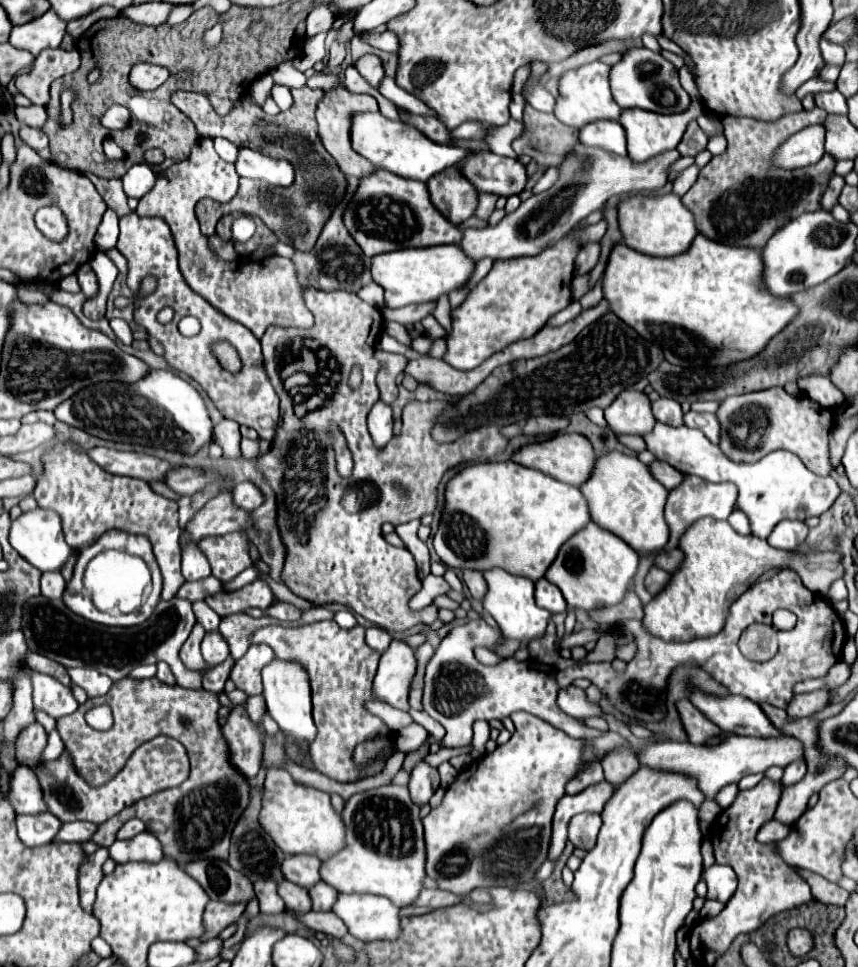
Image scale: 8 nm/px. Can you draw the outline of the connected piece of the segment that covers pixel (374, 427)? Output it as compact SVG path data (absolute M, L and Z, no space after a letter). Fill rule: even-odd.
M378 401L368 413L368 431L376 449L384 449L384 445L392 439L392 409L390 405Z

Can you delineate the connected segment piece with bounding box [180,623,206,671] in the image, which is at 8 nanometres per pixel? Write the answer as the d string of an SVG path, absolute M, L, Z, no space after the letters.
M196 623L190 637L186 639L186 643L180 649L182 663L192 671L204 671L206 669L206 663L204 663L204 659L200 655L200 629L204 629L204 627L200 623Z

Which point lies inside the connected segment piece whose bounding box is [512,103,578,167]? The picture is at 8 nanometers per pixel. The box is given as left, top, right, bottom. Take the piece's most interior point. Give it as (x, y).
(547, 140)

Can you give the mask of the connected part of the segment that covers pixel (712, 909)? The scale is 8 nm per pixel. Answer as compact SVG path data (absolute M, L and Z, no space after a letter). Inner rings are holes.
M706 899L704 907L700 909L700 917L702 917L702 919L706 919L706 917L714 917L714 915L718 915L718 913L722 911L722 907L724 907L724 903L720 903L720 901L710 901L710 899Z

